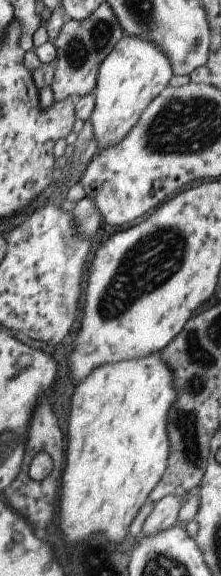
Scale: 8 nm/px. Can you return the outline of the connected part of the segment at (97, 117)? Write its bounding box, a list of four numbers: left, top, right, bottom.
[90,34,174,153]

